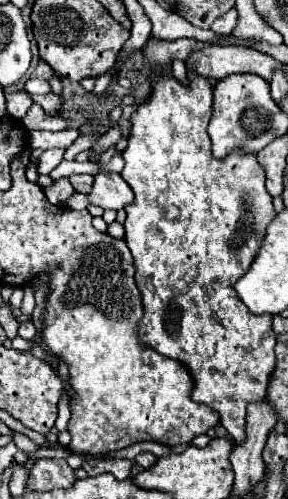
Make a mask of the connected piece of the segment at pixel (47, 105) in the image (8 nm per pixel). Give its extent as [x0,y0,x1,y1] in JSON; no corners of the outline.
[32,93,64,115]

